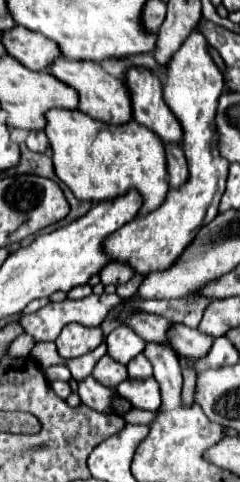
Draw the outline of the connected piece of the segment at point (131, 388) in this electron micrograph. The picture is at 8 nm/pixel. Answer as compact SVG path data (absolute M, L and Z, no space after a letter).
M154 376L144 378L144 380L124 380L122 384L116 386L116 390L132 402L134 408L142 410L158 410L162 406L162 394L160 394L160 384L154 380Z

